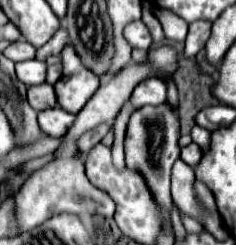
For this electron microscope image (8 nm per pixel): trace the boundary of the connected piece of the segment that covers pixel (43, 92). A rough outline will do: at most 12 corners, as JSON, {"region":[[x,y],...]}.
{"region":[[29,87],[29,105],[35,111],[57,107],[55,87]]}

